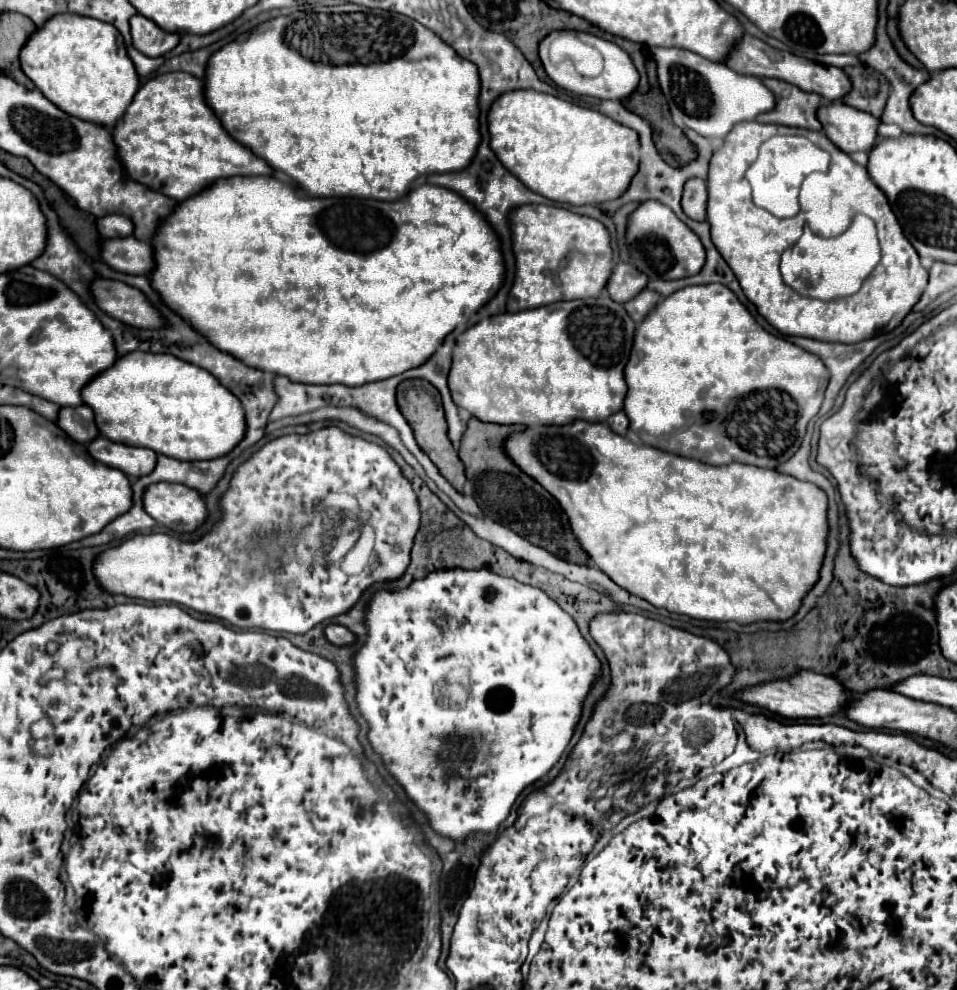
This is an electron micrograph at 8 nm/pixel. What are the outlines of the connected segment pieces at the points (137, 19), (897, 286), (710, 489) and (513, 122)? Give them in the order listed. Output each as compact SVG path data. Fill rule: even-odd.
M136 14L130 18L130 32L132 32L132 42L134 46L146 54L146 56L164 56L176 44L180 42L180 34L166 32L158 28L152 20L144 18L142 14Z
M756 120L736 124L730 130L730 136L726 136L724 144L714 152L710 160L706 222L710 224L710 236L714 246L736 274L746 298L758 308L758 312L768 320L768 324L772 324L784 336L804 336L842 344L862 342L870 336L880 334L882 330L888 332L896 328L926 288L928 270L920 264L920 256L918 252L914 252L914 246L904 238L904 232L886 196L870 180L866 168L856 164L846 152L836 148L824 132L760 124ZM776 134L806 136L832 156L828 176L820 176L820 184L802 184L798 198L802 210L796 218L786 220L780 220L770 212L756 208L752 202L750 184L744 178L748 166L758 156L760 144ZM858 212L874 220L882 250L880 264L864 280L862 290L858 290L854 296L830 302L798 296L796 290L790 288L780 276L778 266L782 252L800 238L804 224L810 224L810 228L820 236L838 236L848 228L852 214Z
M574 420L574 424L564 426L528 426L522 432L514 432L506 438L506 456L522 468L530 478L538 480L542 488L546 488L566 512L570 520L570 528L582 550L590 556L590 560L606 572L618 586L626 588L630 594L636 594L656 608L666 608L668 612L686 614L698 620L712 620L712 622L738 622L738 624L752 624L760 620L788 620L800 608L802 598L818 580L818 570L822 566L824 550L826 550L826 536L828 536L828 522L826 522L826 494L810 484L796 480L794 476L786 476L774 468L754 468L746 464L726 464L726 466L710 466L698 460L686 460L684 456L674 456L670 452L662 452L652 446L634 444L626 436L620 436L610 430L608 422L584 422Z
M536 90L508 92L488 112L490 148L530 190L572 206L618 198L638 172L638 134L598 110Z

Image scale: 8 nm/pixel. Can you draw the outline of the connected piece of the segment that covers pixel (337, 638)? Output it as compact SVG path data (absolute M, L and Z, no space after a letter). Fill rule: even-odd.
M330 624L326 628L326 638L334 644L334 646L348 646L348 644L354 644L356 642L356 636L344 628L344 626L338 626L338 624Z

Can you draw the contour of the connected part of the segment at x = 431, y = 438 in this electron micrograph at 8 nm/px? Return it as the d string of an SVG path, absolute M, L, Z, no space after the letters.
M412 378L412 380L404 380L400 386L398 386L398 406L400 406L400 412L404 414L404 418L408 418L408 424L410 428L414 430L414 438L418 442L418 446L430 456L430 460L438 466L440 474L456 488L456 490L462 490L464 488L464 466L456 454L456 450L452 448L450 440L448 440L448 426L446 426L446 418L444 418L444 408L442 408L442 402L440 402L440 394L438 390L426 382L426 380L420 380L420 378Z

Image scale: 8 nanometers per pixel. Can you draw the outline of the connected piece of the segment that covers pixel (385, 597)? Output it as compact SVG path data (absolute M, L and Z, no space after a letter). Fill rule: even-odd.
M456 568L456 570L430 572L424 580L412 582L406 590L376 592L370 606L368 606L368 612L366 612L366 626L368 626L368 640L354 656L356 682L358 682L356 700L358 700L358 708L360 708L362 716L370 724L368 738L370 738L374 750L384 758L388 772L404 786L406 794L426 812L432 828L438 834L460 842L460 840L464 840L466 834L472 834L472 832L496 832L498 826L508 818L510 808L512 808L514 800L520 796L520 792L528 784L532 784L538 778L542 778L544 774L548 774L548 770L562 756L564 748L568 746L568 742L574 734L574 726L580 718L582 702L584 702L594 678L600 672L600 662L594 656L588 642L578 632L578 626L574 624L572 616L566 614L562 608L558 608L558 604L554 604L554 600L546 592L542 592L540 588L532 588L528 584L514 580L514 578L498 576L490 570L460 570L460 568ZM460 666L470 670L470 692L468 692L466 706L462 710L446 710L442 706L436 706L434 684L444 680L444 676L452 668L460 668ZM456 744L462 744L464 748L468 748L468 750L464 750L466 760L462 760L462 762L444 758L452 750L452 746L456 746Z

